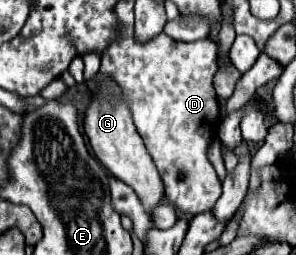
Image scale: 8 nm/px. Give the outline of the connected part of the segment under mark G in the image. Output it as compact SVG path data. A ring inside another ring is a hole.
M109 85L101 91L101 97L89 105L83 125L85 125L85 135L89 137L91 149L93 149L95 157L101 161L101 165L111 175L115 175L117 179L127 183L141 199L141 205L145 207L145 211L151 215L151 211L155 211L155 207L165 197L165 189L163 189L161 177L157 175L157 169L153 167L153 161L149 159L149 153L145 151L141 135L137 135L129 109L119 99L117 87Z

